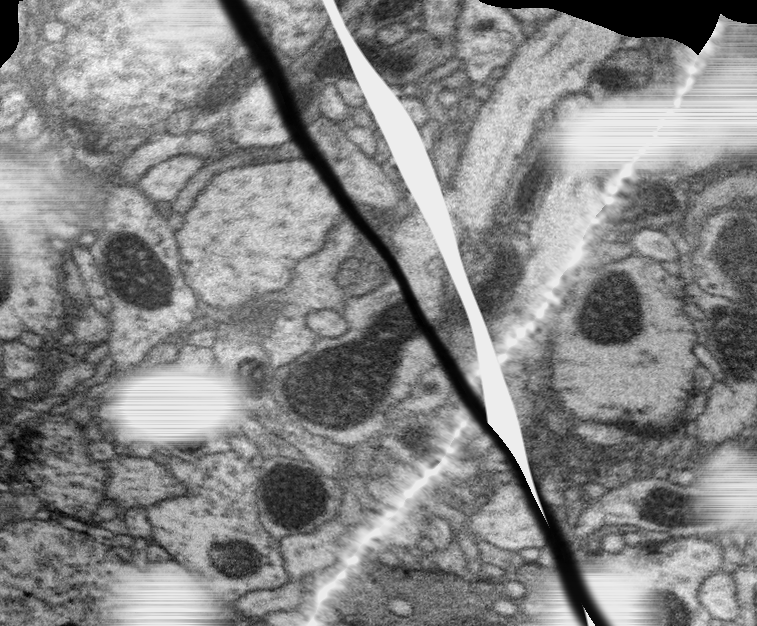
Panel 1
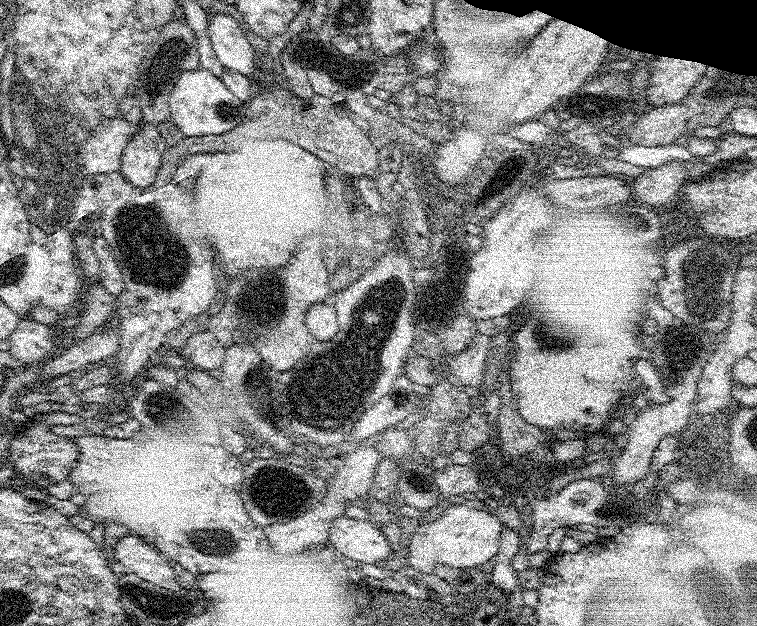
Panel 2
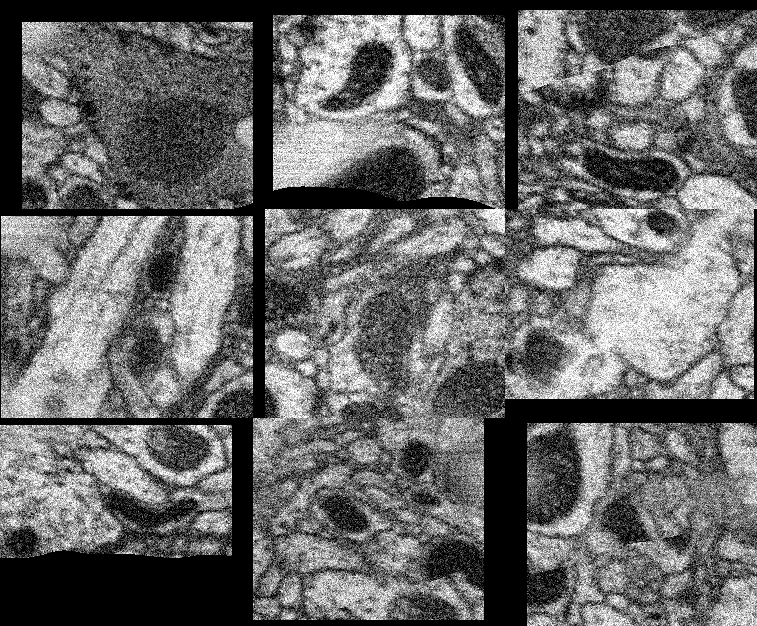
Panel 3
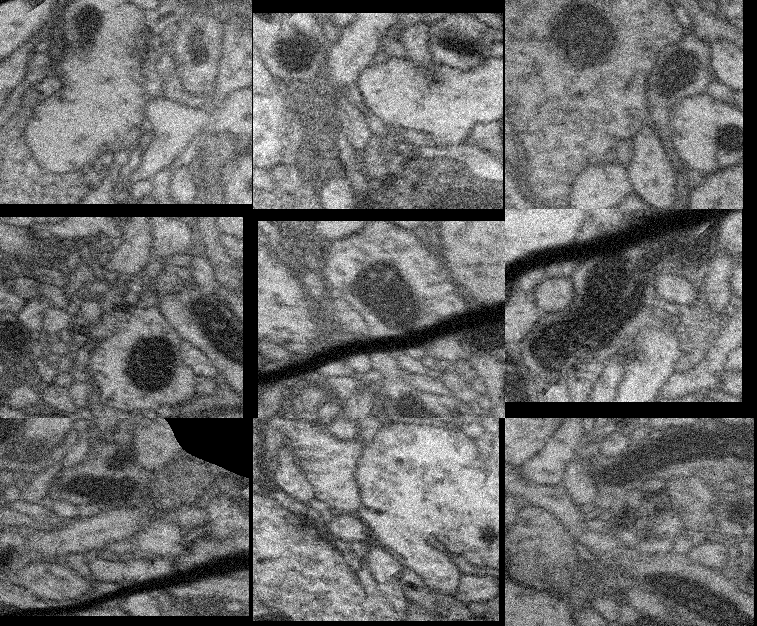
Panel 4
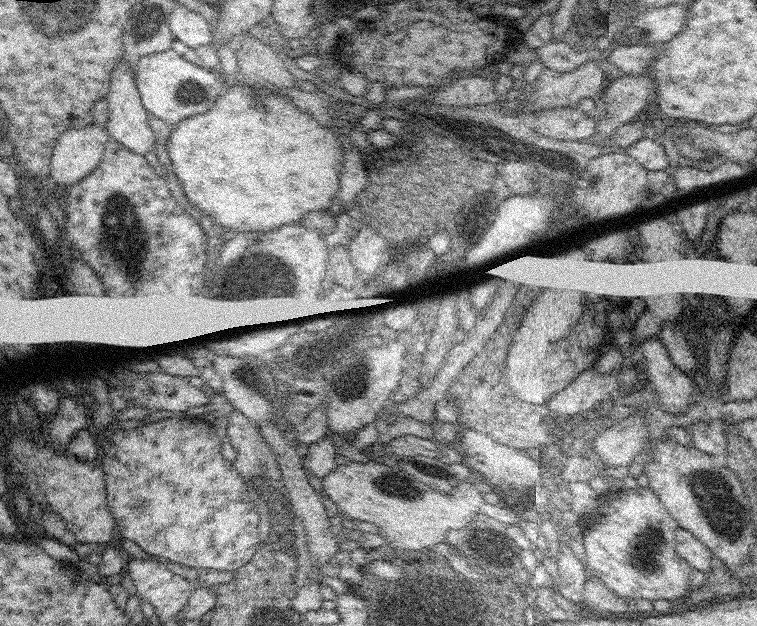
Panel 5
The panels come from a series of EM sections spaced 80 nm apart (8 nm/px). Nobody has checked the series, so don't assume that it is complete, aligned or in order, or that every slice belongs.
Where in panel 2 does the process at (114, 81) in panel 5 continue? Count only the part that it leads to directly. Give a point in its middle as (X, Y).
(140, 162)

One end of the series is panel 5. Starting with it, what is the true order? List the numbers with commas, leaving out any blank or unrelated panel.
5, 4, 2, 1, 3

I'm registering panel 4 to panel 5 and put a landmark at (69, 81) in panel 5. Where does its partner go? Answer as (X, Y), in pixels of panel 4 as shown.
(592, 125)

